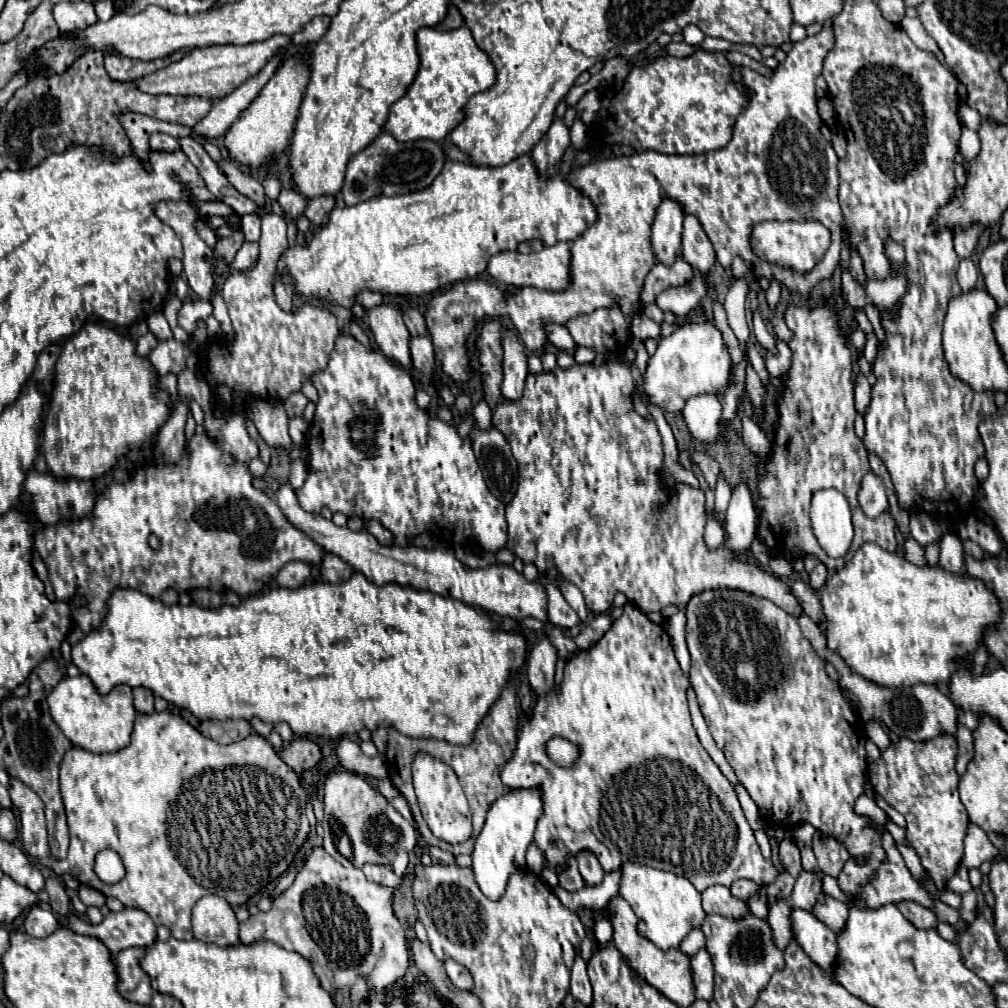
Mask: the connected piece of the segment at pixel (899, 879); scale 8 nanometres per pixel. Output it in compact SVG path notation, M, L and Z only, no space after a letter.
M889 831L883 833L883 845L887 851L887 861L877 871L877 877L869 881L869 885L863 885L861 893L855 897L865 901L865 905L871 909L877 909L887 903L899 903L899 901L915 901L931 909L933 899L907 869Z

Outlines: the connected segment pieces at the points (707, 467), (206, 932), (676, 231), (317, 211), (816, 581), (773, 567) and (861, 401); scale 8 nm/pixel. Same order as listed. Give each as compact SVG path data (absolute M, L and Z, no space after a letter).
M695 451L695 453L691 455L691 461L693 461L701 471L703 471L707 485L715 489L717 473L721 471L721 469L719 469L719 463L715 461L715 457L709 457L709 455L707 455L707 453L703 453L703 451Z
M207 895L193 907L193 937L221 947L239 943L239 923L231 905L219 895Z
M665 199L657 211L653 223L653 251L659 263L673 265L681 253L681 231L683 231L683 211L673 199Z
M317 197L307 203L305 217L315 225L315 227L325 227L327 225L327 215L335 207L333 197Z
M819 563L819 565L809 573L809 585L811 585L811 589L819 591L819 589L825 585L825 581L827 581L827 569L825 569L823 563Z
M771 556L769 561L770 571L777 576L789 576L792 571L791 561L782 556Z
M857 373L857 377L855 377L855 407L861 413L865 413L865 405L869 405L869 389L871 389L871 385L869 385L867 377L863 373Z

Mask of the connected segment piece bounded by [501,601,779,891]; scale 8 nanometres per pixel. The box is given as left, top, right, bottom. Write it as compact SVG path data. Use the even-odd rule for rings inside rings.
M627 601L623 615L611 623L609 631L593 647L579 651L565 663L561 693L551 693L551 699L537 699L533 717L523 725L513 757L505 765L501 779L503 785L511 789L543 789L545 809L537 821L535 843L551 865L565 865L569 855L591 849L605 873L620 869L625 859L683 875L691 837L689 881L699 891L711 885L729 887L735 879L749 879L757 885L769 885L777 879L779 869L763 859L727 777L697 739L687 707L687 687L689 681L675 659L667 631L641 613L637 605ZM557 735L581 747L579 761L569 769L557 767L547 757L545 743Z

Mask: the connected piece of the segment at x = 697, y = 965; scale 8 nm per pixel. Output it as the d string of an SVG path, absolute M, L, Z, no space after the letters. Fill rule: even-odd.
M701 949L691 959L693 969L693 981L695 981L695 995L697 999L711 999L713 997L713 961L707 949Z

